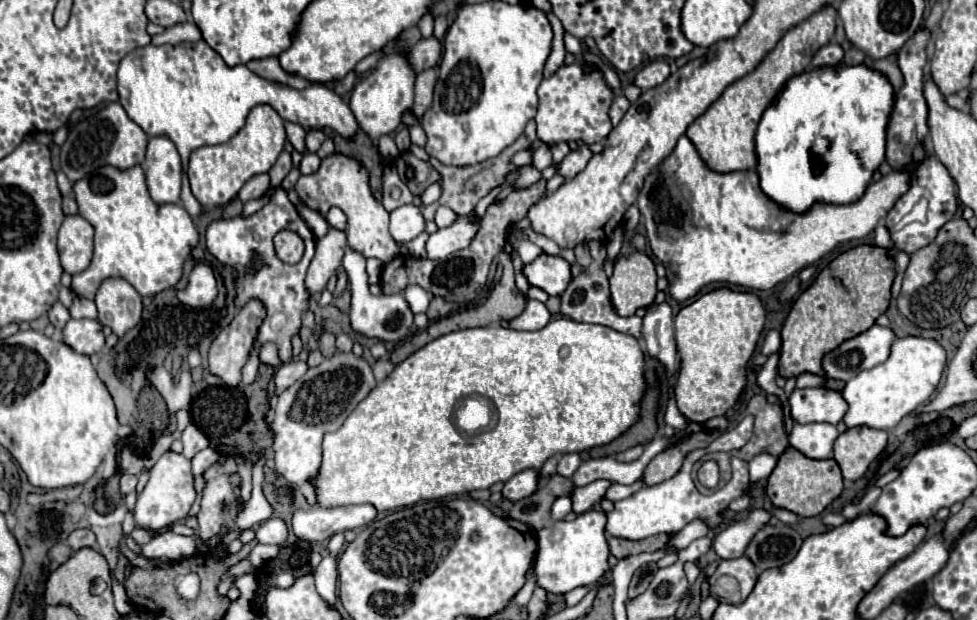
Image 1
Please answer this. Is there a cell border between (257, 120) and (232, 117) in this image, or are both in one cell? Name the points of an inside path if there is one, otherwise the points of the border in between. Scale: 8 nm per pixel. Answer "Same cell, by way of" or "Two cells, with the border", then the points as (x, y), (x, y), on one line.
Two cells, with the border (205, 146), (228, 142), (232, 136), (235, 136), (244, 127), (250, 110), (260, 104), (267, 104), (274, 108), (282, 117), (282, 120), (285, 121)

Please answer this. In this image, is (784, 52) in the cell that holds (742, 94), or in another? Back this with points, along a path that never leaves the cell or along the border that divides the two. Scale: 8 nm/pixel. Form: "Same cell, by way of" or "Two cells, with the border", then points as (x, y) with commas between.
Same cell, by way of (763, 71)

